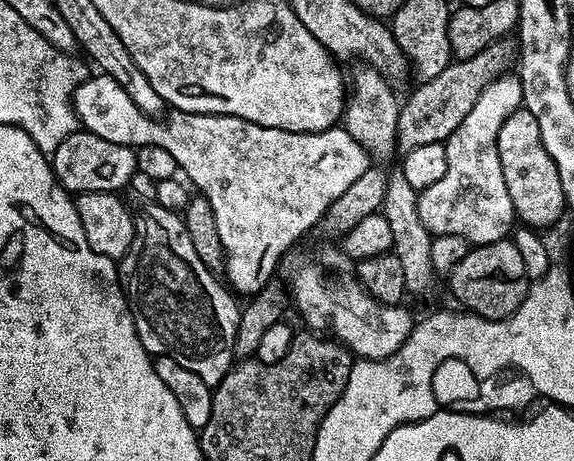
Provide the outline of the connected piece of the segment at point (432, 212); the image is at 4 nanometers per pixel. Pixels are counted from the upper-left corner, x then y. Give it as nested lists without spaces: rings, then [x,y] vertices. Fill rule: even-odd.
[[[504,72],[487,85],[481,96],[477,96],[477,104],[473,104],[473,108],[465,115],[465,120],[457,124],[457,132],[453,132],[453,136],[447,138],[445,176],[441,176],[437,184],[429,184],[429,188],[418,191],[417,212],[421,216],[421,224],[425,224],[425,228],[432,236],[461,236],[472,247],[477,247],[493,244],[512,233],[517,219],[513,200],[509,200],[509,188],[505,188],[505,172],[501,168],[501,156],[497,152],[497,136],[501,132],[501,124],[505,124],[505,120],[522,106],[521,80],[514,73]]]

